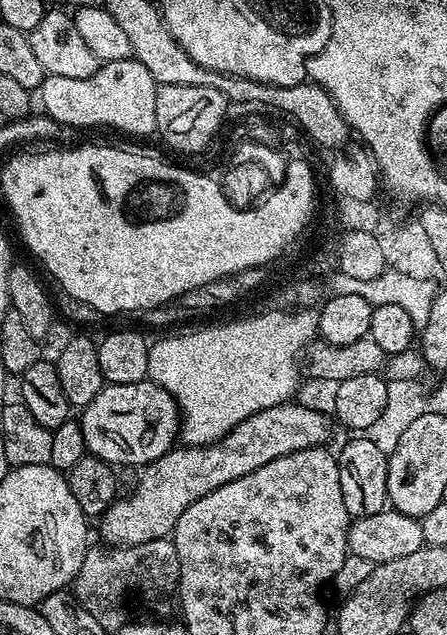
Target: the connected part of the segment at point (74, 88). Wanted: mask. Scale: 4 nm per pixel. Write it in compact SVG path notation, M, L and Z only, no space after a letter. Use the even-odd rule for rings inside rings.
M132 58L127 60L106 60L91 74L91 78L59 78L46 75L39 89L39 104L43 107L44 115L49 116L59 123L78 130L84 128L97 128L102 124L105 128L118 128L121 132L130 132L133 136L145 136L156 133L157 119L155 118L155 94L158 85L155 78L147 71L143 62Z

